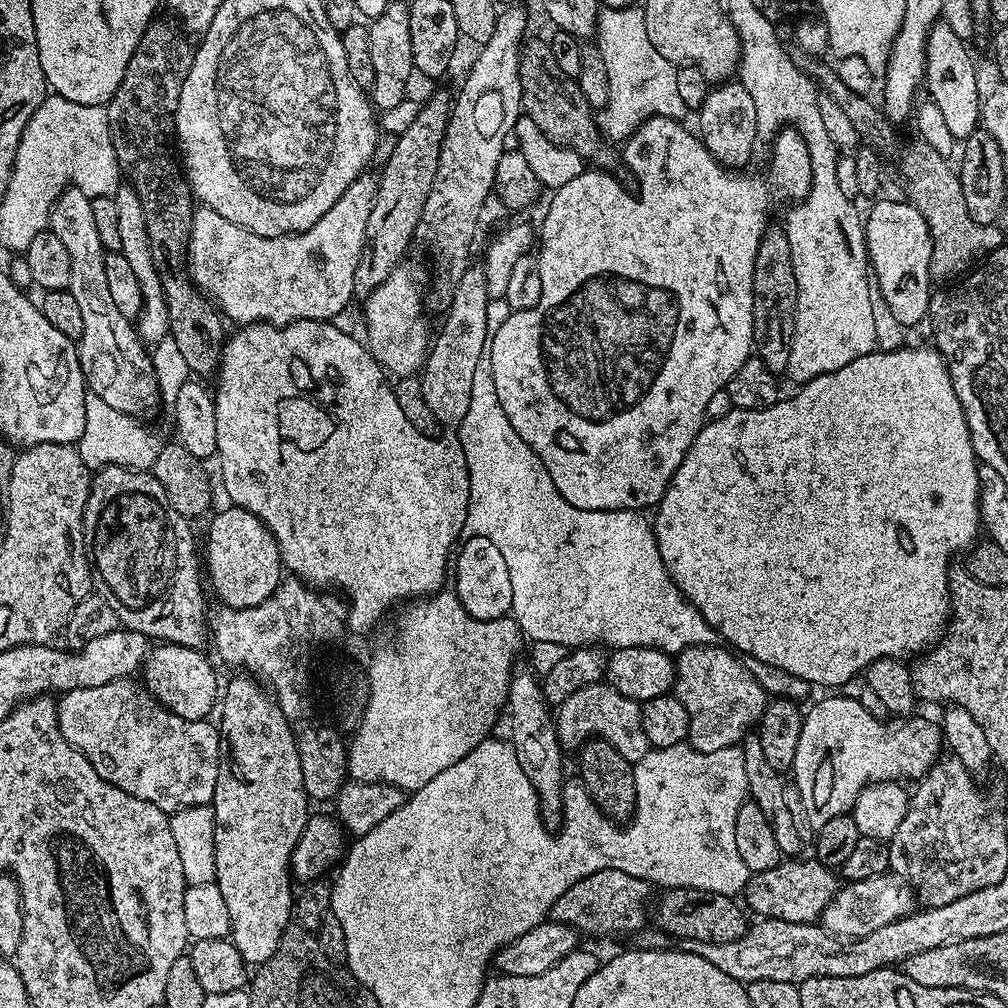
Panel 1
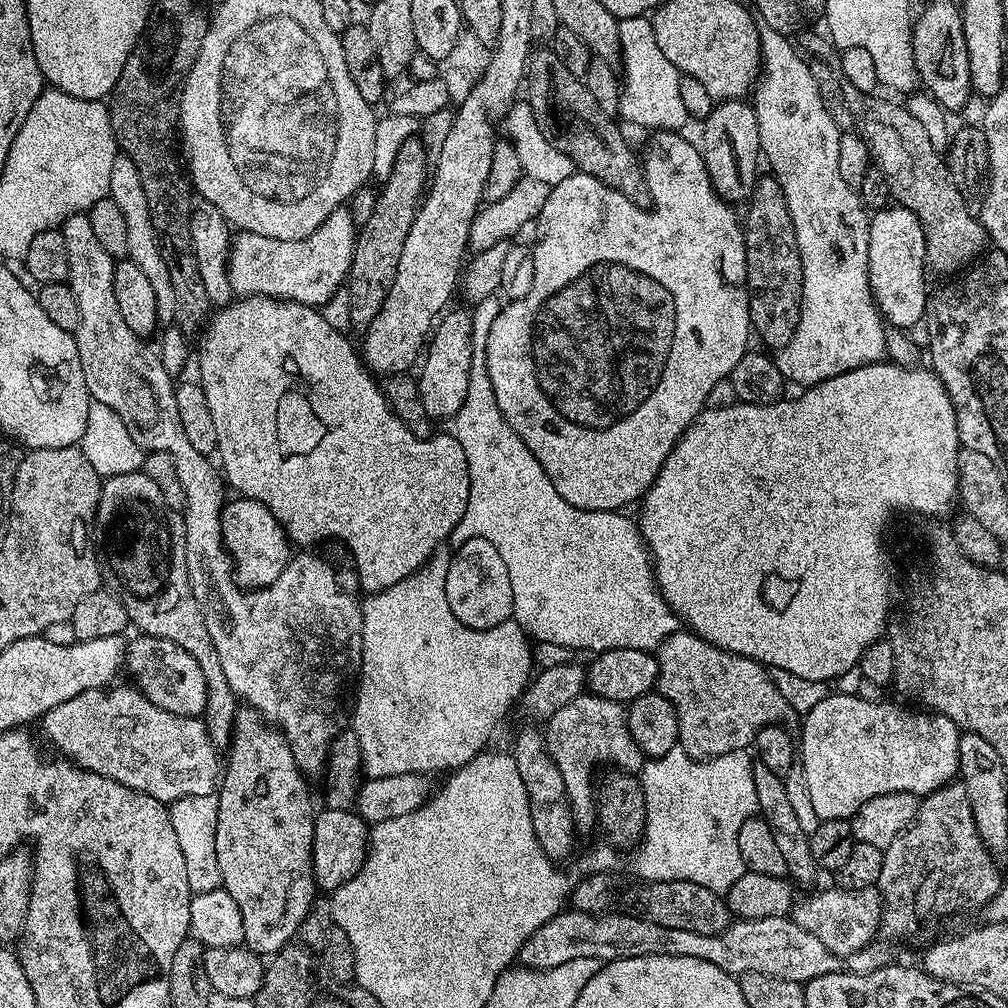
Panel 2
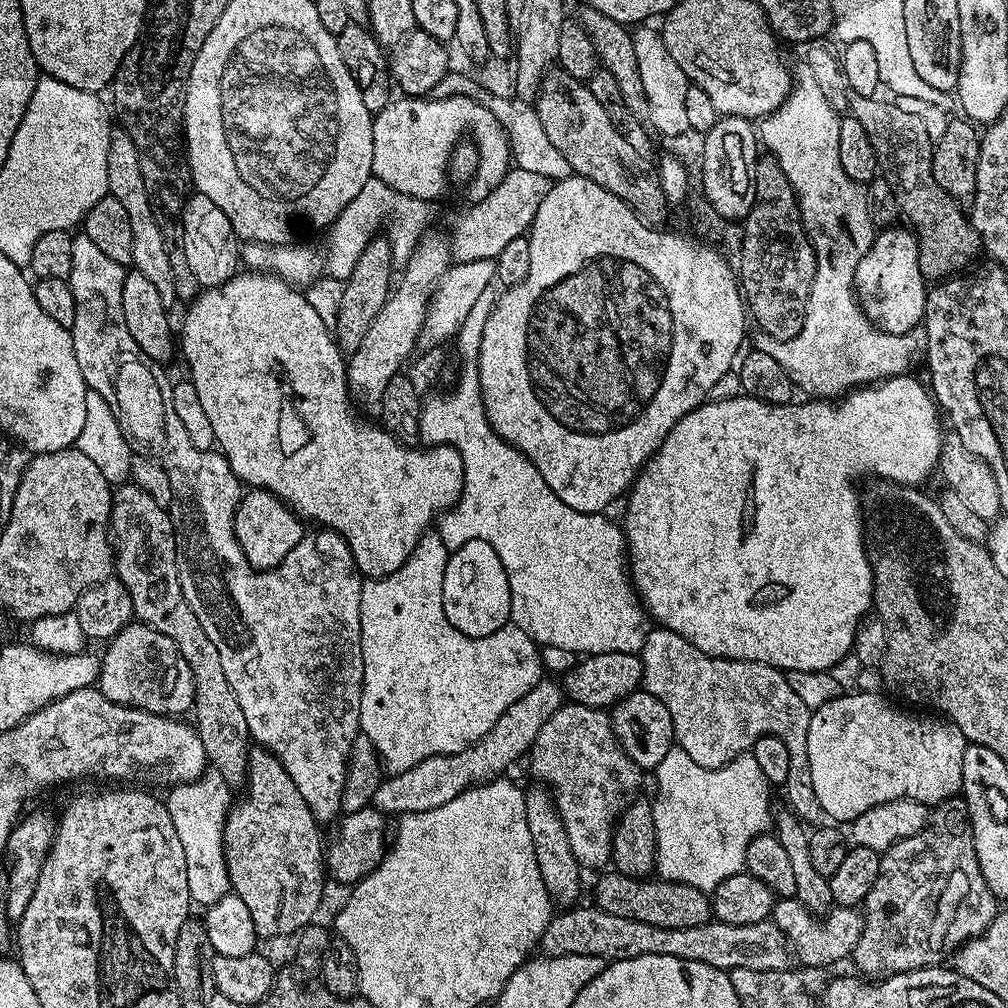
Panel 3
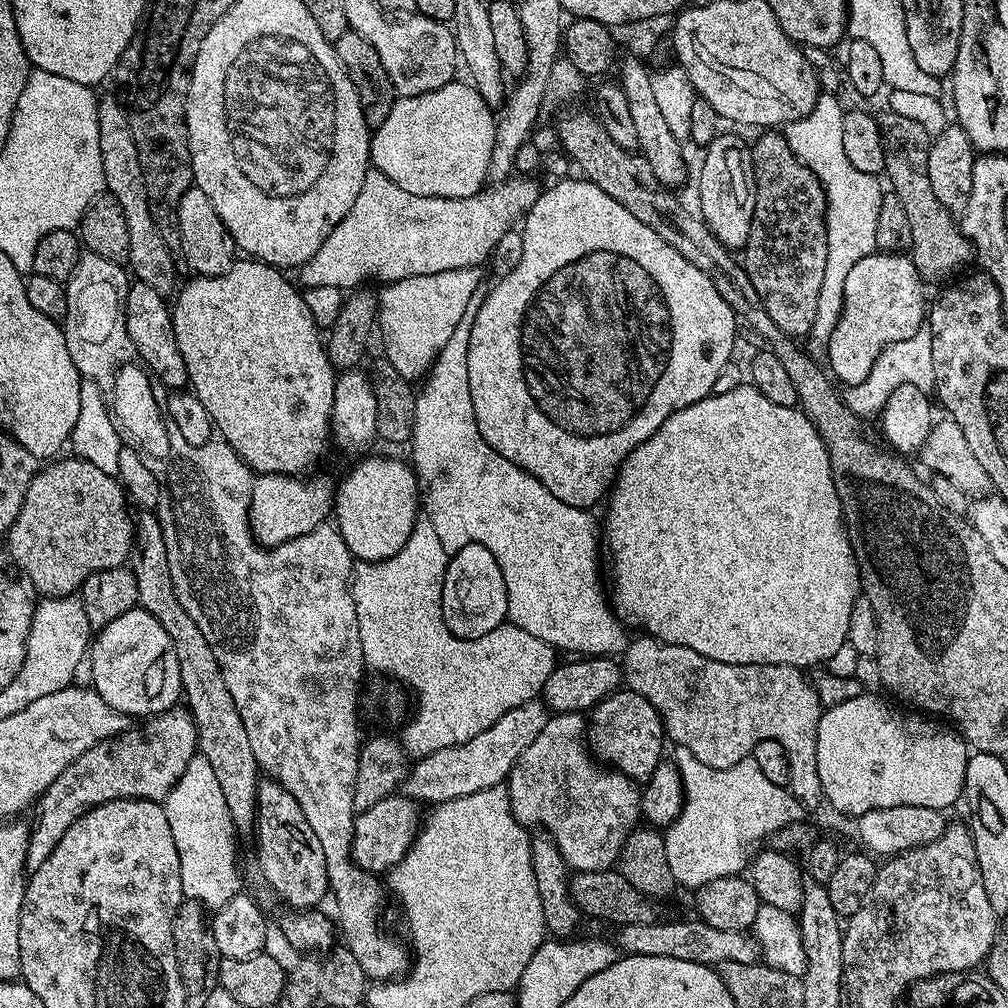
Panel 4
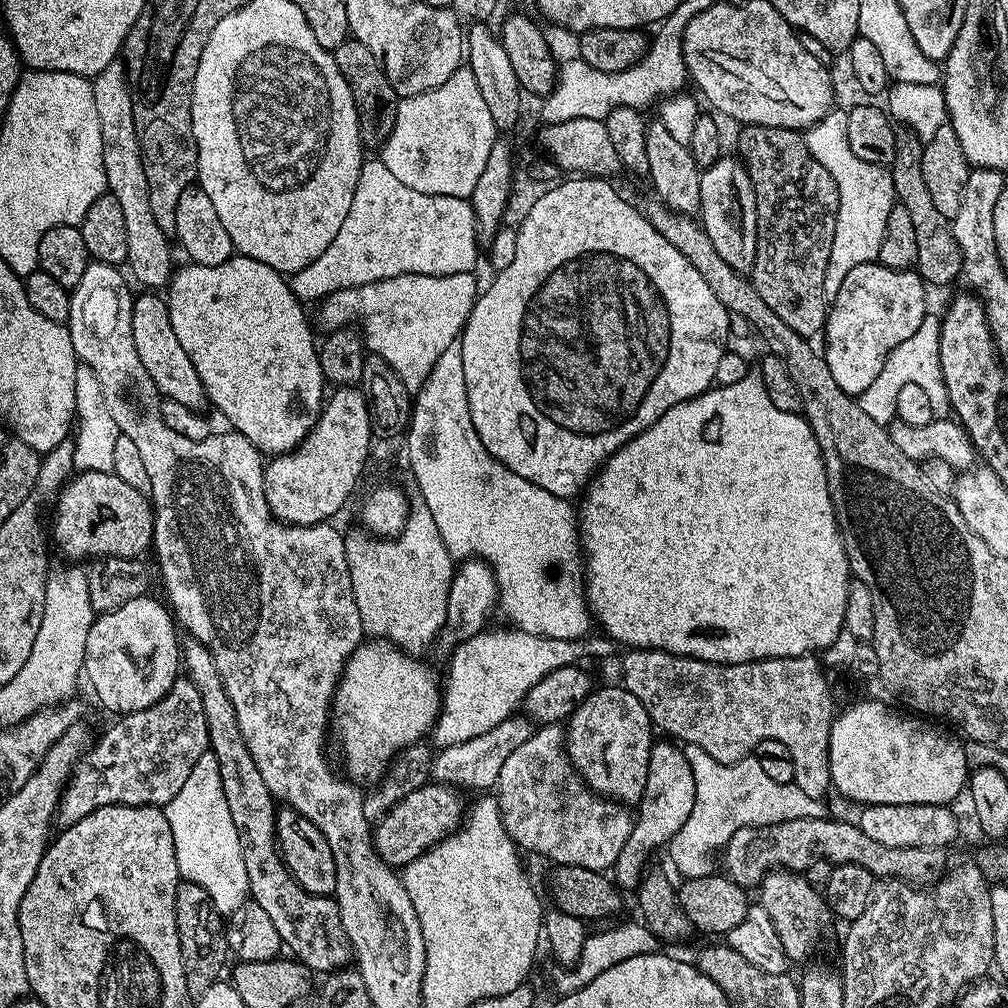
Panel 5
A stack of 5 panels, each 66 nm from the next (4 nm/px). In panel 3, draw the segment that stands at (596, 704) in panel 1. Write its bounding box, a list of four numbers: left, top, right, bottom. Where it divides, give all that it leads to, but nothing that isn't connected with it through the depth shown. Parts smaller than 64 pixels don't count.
[531,702,642,869]

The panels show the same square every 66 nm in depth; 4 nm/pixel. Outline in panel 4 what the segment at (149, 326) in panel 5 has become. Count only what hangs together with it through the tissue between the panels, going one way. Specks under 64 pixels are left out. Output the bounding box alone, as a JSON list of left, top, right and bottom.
[126,280,188,390]

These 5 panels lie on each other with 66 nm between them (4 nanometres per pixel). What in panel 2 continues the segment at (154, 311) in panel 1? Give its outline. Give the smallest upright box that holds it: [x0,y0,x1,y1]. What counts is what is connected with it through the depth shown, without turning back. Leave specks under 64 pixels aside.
[108,154,176,325]

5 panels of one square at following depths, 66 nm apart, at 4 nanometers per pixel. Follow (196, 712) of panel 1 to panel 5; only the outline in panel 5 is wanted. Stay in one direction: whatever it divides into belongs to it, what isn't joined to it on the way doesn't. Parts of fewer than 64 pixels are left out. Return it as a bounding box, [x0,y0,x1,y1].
[83,594,182,714]

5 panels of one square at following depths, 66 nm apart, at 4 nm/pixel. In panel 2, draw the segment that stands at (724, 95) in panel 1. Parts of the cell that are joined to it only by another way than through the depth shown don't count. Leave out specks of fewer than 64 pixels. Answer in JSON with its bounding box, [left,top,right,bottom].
[701,100,760,203]

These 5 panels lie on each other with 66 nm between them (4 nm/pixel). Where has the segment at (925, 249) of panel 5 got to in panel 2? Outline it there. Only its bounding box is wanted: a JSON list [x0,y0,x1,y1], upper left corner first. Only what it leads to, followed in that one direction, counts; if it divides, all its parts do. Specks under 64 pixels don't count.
[843,83,988,280]

